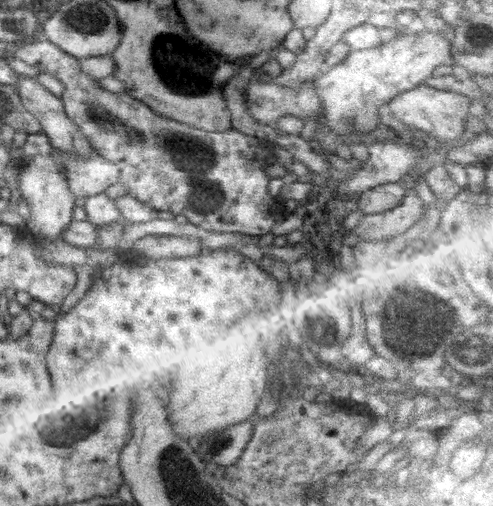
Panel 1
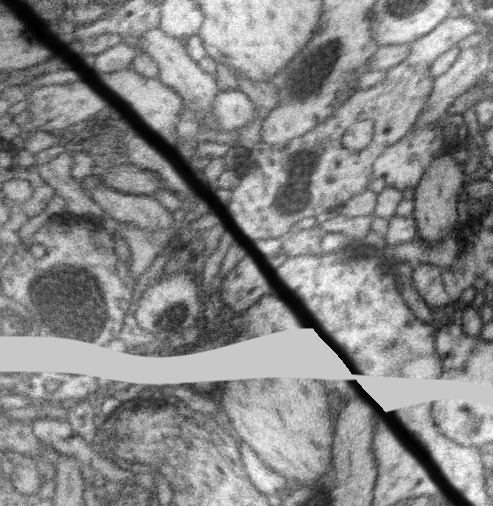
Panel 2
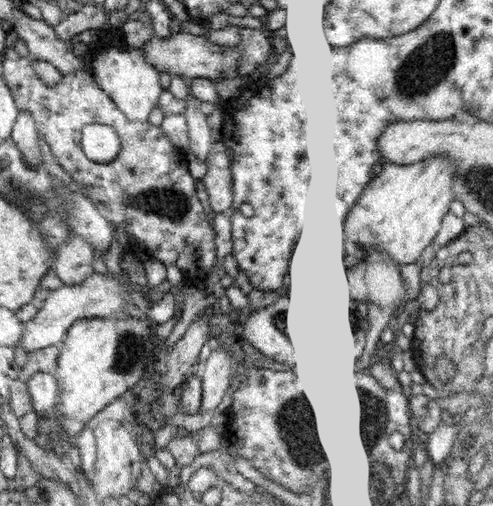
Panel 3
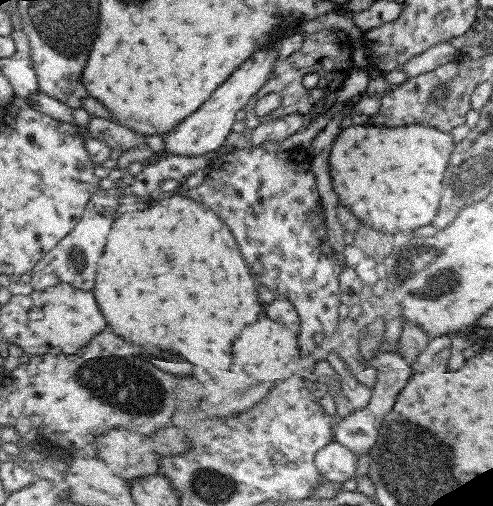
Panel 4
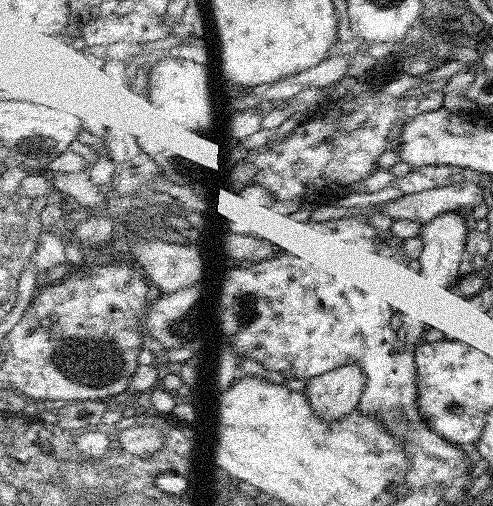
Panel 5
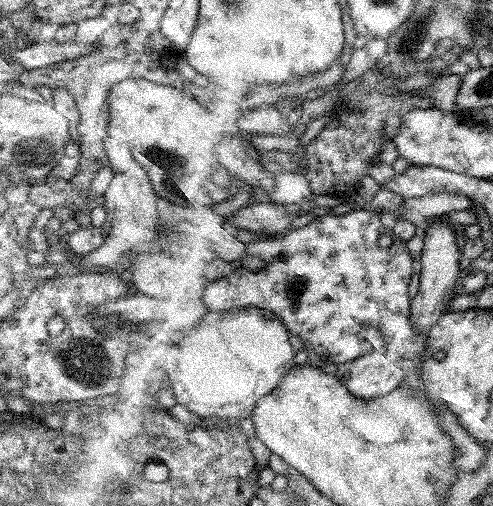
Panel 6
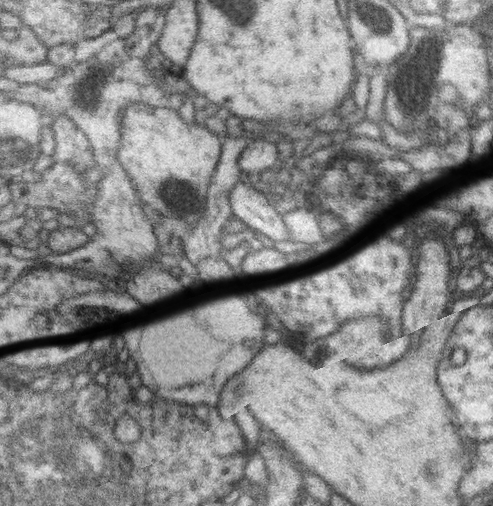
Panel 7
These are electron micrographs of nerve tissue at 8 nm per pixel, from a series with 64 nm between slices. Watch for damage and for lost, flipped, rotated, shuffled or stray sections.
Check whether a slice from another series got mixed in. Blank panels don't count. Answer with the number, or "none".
4

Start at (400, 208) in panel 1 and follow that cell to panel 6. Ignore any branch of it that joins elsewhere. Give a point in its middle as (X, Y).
(159, 275)

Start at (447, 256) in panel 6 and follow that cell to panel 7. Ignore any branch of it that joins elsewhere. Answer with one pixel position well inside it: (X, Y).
(390, 449)

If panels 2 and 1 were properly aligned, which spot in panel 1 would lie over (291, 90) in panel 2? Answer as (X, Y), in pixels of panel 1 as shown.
(200, 80)

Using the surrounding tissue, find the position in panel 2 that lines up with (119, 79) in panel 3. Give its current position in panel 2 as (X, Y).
(419, 144)

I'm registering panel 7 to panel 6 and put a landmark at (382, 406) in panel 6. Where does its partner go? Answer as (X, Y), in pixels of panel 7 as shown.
(378, 386)

